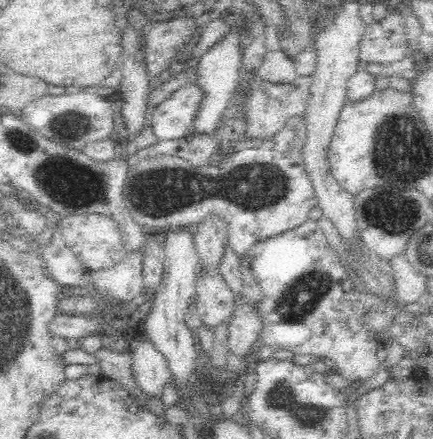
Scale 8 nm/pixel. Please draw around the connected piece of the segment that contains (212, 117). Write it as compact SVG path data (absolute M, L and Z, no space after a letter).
M235 24L232 31L224 39L210 48L205 55L195 59L194 65L196 68L194 79L198 84L201 84L202 89L208 95L206 95L202 110L196 116L196 122L192 130L198 129L202 133L213 135L220 121L220 116L224 113L225 107L228 105L230 97L232 97L235 90L234 84L236 84L238 70L240 69L240 47L238 47L238 34L236 33Z

